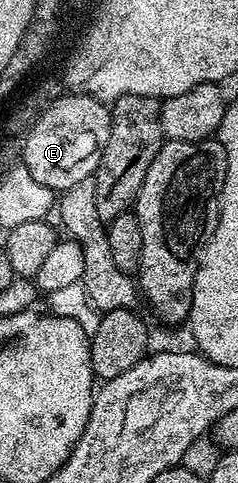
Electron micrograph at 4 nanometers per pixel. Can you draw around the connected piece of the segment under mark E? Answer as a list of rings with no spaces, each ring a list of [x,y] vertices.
[[[68,92],[56,99],[47,109],[44,109],[26,130],[23,141],[23,157],[21,164],[29,169],[34,179],[54,191],[64,191],[81,179],[92,176],[101,163],[101,155],[105,151],[105,143],[109,143],[109,127],[111,126],[111,110],[102,101],[84,93]]]

